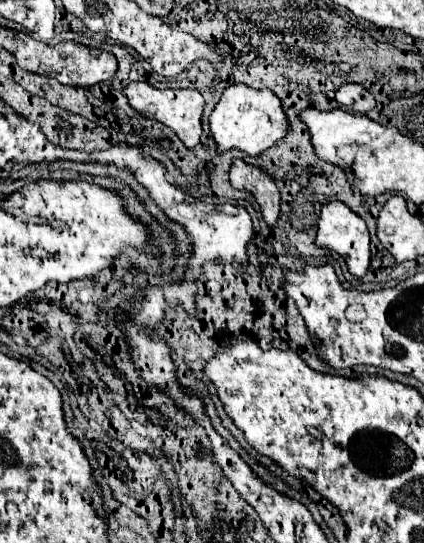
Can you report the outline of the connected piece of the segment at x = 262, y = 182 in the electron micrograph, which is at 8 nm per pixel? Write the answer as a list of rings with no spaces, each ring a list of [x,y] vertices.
[[[234,160],[230,168],[230,184],[236,190],[250,192],[262,212],[264,222],[268,228],[274,228],[280,212],[280,192],[274,180],[260,168],[254,168],[242,160]]]

